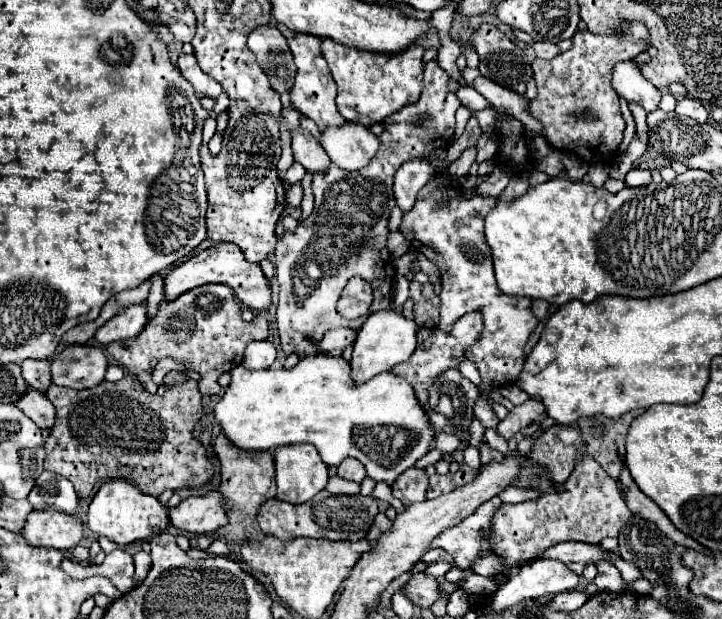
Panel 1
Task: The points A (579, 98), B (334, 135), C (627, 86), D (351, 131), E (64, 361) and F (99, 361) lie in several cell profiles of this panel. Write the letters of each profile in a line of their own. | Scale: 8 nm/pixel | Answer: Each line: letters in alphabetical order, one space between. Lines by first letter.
A
B D
C
E F

